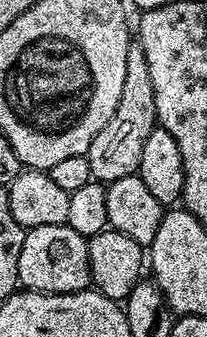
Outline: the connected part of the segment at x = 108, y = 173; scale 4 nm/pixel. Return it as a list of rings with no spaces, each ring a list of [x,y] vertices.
[[[132,44],[126,52],[126,81],[122,83],[122,97],[118,99],[118,108],[114,108],[114,116],[110,116],[106,128],[102,128],[102,132],[98,132],[94,140],[90,140],[86,157],[93,179],[107,184],[122,180],[122,176],[137,173],[142,160],[142,148],[157,124],[150,64],[146,64],[146,52],[142,52],[140,45]]]

